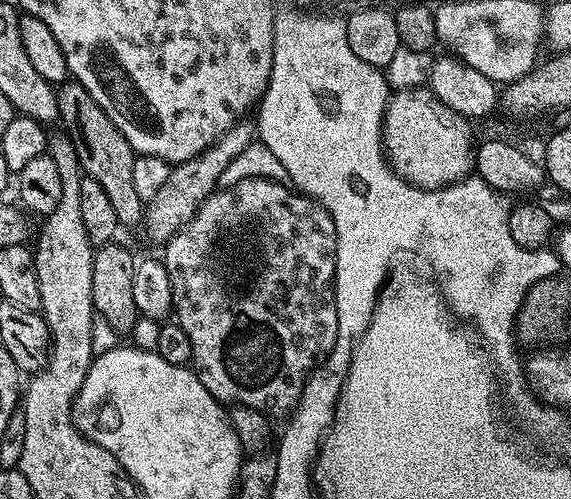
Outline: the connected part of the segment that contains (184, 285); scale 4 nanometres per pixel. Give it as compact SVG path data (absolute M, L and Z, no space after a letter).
M249 177L239 181L230 188L220 188L197 208L197 213L183 224L178 232L174 232L164 245L163 263L171 278L171 294L173 295L173 312L176 323L183 326L187 338L191 338L191 367L197 373L199 382L207 386L209 393L222 405L242 404L276 418L280 412L292 413L299 398L303 394L305 379L317 367L323 354L327 354L337 341L337 311L333 297L333 275L335 274L335 258L337 257L337 235L335 222L325 207L311 196L298 194L288 183L277 183L263 177Z

